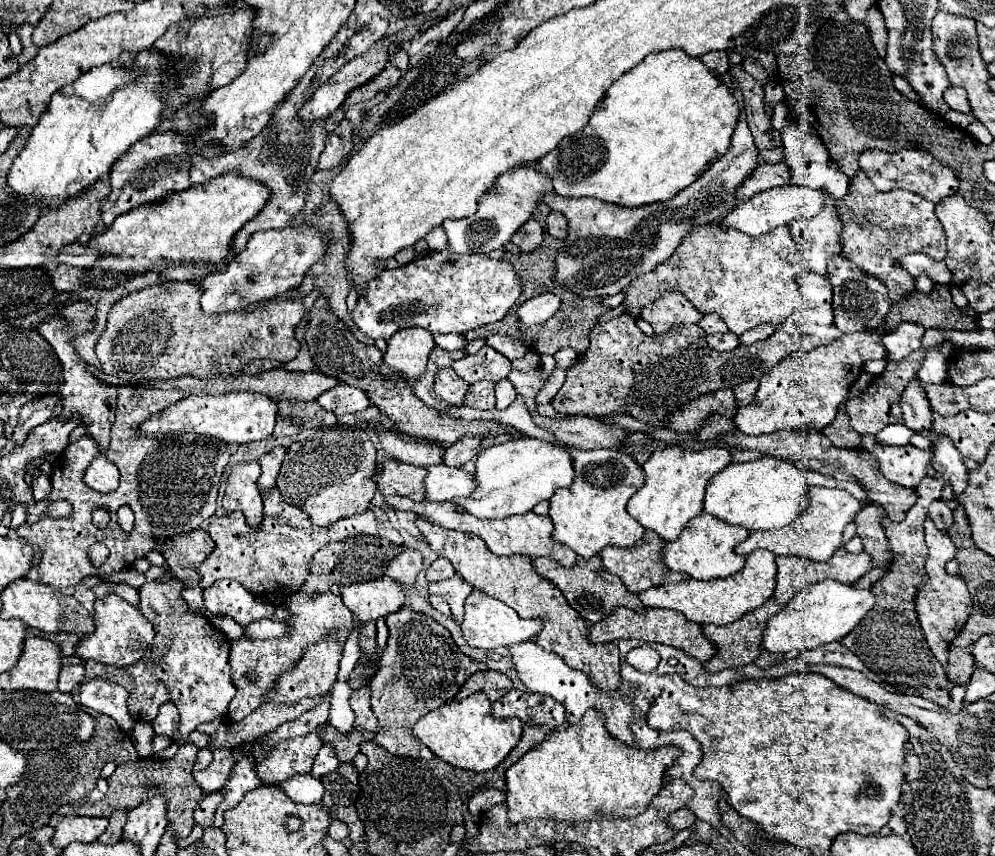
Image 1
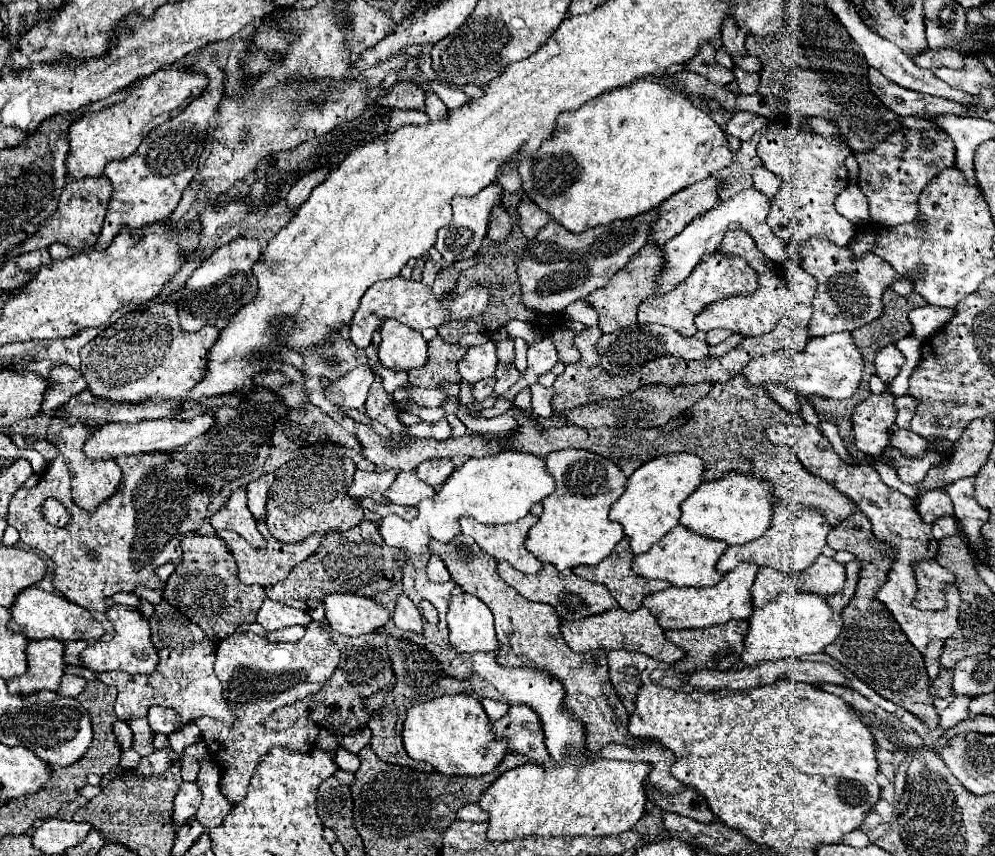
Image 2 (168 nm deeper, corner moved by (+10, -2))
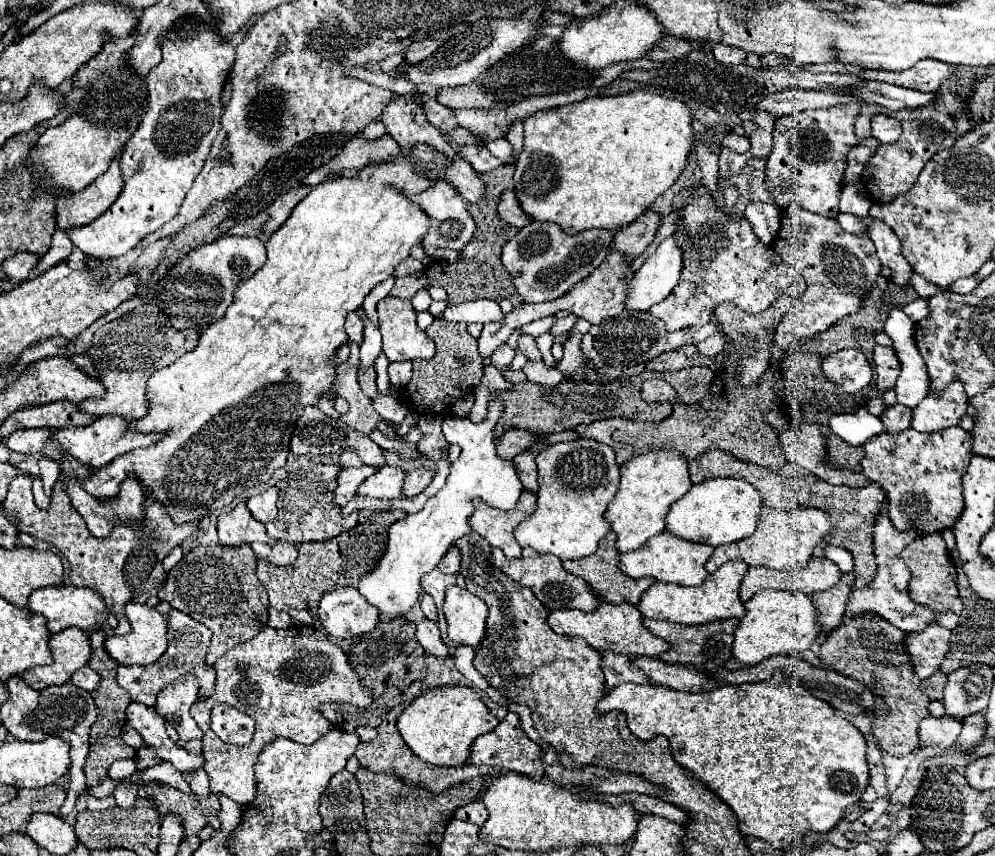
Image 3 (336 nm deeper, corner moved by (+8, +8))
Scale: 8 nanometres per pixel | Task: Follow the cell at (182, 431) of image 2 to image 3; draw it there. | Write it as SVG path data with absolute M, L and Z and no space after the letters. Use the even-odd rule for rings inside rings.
M107 415L99 417L95 423L85 425L85 427L75 427L75 429L59 429L55 435L57 447L67 449L75 459L79 459L85 465L91 465L91 469L101 469L103 465L109 465L115 457L129 453L139 447L147 447L155 441L159 441L163 433L141 433L131 429L131 421L119 417L119 415Z

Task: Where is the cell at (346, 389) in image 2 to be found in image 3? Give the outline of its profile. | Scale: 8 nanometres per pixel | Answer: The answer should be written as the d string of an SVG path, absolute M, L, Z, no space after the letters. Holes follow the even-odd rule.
M367 317L365 321L365 331L363 331L363 343L361 343L361 355L359 355L359 369L369 369L375 365L377 357L381 355L381 333L375 323L371 323Z

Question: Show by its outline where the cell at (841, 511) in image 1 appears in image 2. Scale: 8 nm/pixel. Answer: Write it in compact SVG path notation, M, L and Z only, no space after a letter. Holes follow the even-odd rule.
M775 505L771 527L765 531L765 535L751 541L751 543L745 543L745 545L727 547L725 553L719 557L717 571L719 573L729 573L739 563L751 561L751 563L757 563L759 567L761 565L763 567L773 567L781 573L799 573L805 567L809 567L817 559L817 555L821 555L821 549L825 545L825 537L829 533L829 529L831 529L831 525L827 523L827 519L815 509L803 509L799 505L797 507Z

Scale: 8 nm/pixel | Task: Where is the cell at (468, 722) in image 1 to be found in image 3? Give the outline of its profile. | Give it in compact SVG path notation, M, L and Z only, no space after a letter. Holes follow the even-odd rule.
M443 685L413 699L413 703L401 713L397 729L411 747L411 751L431 765L467 765L471 757L473 741L495 729L499 719L487 709L479 693L463 685Z

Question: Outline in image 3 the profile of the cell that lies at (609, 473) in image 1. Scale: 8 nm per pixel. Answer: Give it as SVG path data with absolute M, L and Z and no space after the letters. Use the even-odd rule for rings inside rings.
M593 439L555 443L537 455L537 469L537 509L515 529L515 539L521 547L553 553L561 561L593 555L599 541L611 533L611 523L605 519L605 511L619 489L621 477L613 449Z

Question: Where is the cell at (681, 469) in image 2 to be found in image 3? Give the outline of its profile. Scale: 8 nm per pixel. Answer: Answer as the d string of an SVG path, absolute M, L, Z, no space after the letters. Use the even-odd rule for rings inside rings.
M675 449L649 451L627 461L627 465L621 465L621 487L605 513L605 519L611 521L613 531L617 533L617 549L621 553L635 551L651 537L659 535L665 529L665 519L671 505L681 499L691 485L687 459L683 459L683 453L677 453Z

